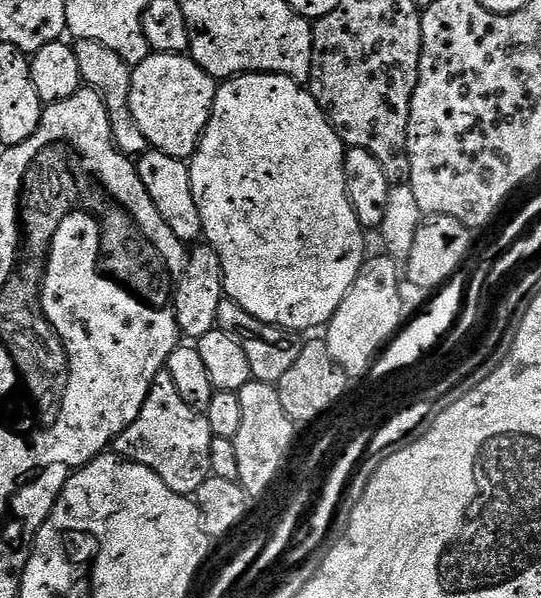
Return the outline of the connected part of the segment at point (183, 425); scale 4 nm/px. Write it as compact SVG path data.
M164 368L153 380L137 420L133 420L129 428L115 437L113 450L120 458L141 464L161 476L161 480L165 480L173 492L194 496L197 488L201 488L201 484L212 477L212 437L206 413L189 408L189 404L181 400L177 387L173 385L173 376L169 376Z

